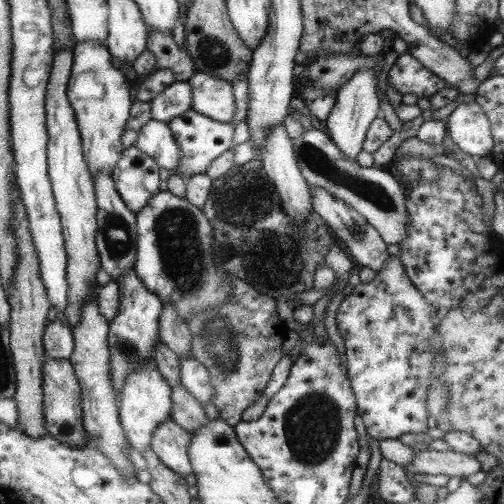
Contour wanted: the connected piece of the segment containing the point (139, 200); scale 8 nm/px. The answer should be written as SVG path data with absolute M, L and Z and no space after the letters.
M136 146L123 150L111 173L120 198L135 215L161 191L159 164Z

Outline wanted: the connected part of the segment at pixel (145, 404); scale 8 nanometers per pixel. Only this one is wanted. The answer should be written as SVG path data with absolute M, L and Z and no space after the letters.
M154 361L141 364L137 370L127 376L125 385L117 396L119 402L119 419L127 442L131 447L142 451L151 446L154 431L160 424L171 418L171 394L171 386L165 382Z

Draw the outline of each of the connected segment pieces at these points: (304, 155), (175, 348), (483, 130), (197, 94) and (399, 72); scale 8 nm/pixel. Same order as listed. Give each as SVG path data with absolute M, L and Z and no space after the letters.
M314 127L294 137L293 143L298 166L309 185L331 192L333 197L357 210L381 234L387 245L399 244L405 239L406 186L392 172L385 167L360 166L357 159L346 156L328 134Z
M164 303L159 320L158 336L164 345L168 346L174 354L187 356L192 354L192 334L187 322L176 315L170 303Z
M476 101L458 104L446 121L450 137L460 150L475 159L491 154L491 124L484 109Z
M204 72L192 75L187 81L193 92L194 111L216 122L231 122L237 109L232 84Z
M409 52L399 55L390 68L388 81L400 94L416 94L416 98L429 98L446 82L434 75L416 60Z

